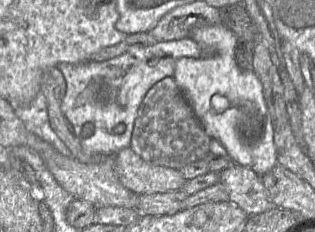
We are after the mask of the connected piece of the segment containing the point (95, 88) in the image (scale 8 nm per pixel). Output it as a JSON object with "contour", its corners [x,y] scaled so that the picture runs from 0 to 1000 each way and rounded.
{"contour":[[[603,164],[505,177],[479,198],[422,198],[400,228],[330,263],[286,259],[260,272],[190,272],[178,289],[210,353],[210,392],[194,440],[194,474],[225,530],[241,591],[260,621],[270,668],[362,668],[390,638],[413,634],[429,513],[444,448],[473,384],[527,332],[546,332],[559,263],[578,246],[635,250],[635,198]]]}

